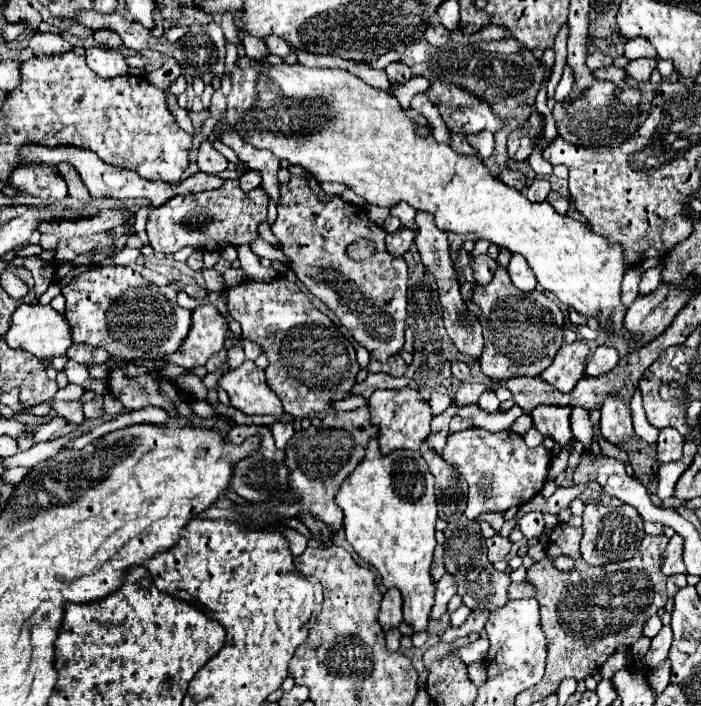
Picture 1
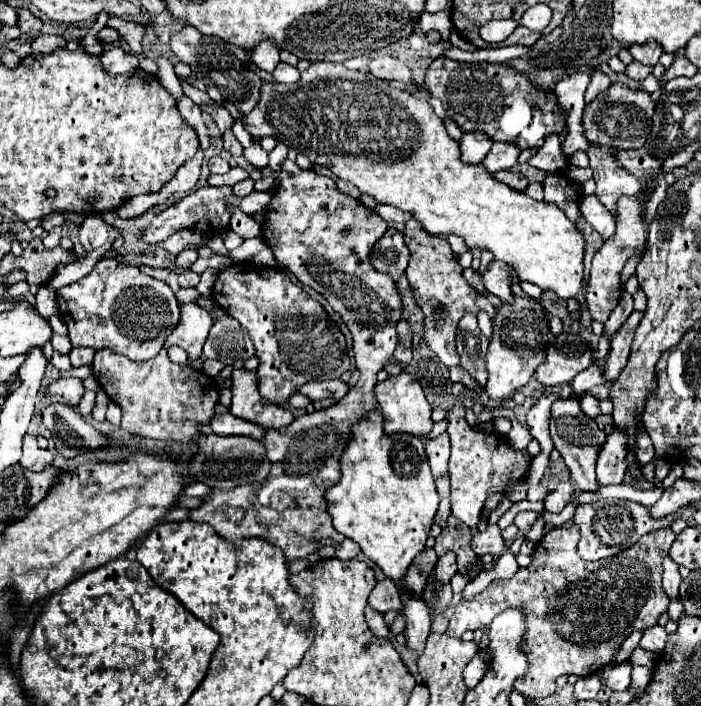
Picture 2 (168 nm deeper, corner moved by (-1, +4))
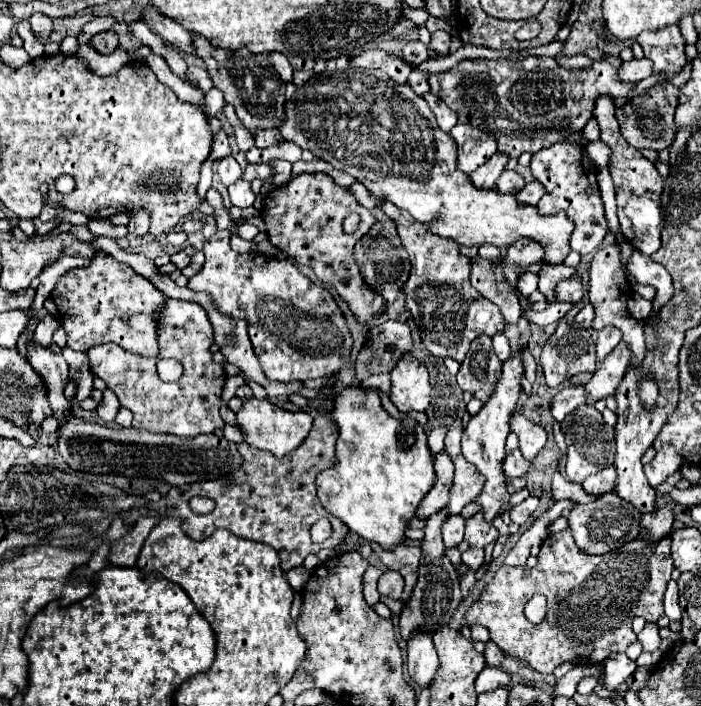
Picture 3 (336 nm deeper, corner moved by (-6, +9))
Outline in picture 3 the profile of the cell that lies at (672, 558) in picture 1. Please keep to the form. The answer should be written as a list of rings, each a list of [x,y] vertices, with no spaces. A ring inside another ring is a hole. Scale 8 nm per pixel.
[[[669,581],[669,585],[667,585],[667,593],[665,593],[665,615],[667,615],[671,621],[679,621],[679,619],[681,619],[677,581]]]

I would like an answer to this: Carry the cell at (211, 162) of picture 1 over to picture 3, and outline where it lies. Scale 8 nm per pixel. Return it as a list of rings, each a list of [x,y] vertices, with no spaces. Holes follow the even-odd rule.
[[[227,155],[227,157],[223,157],[221,161],[219,161],[219,167],[217,167],[217,173],[219,173],[219,177],[221,177],[221,181],[223,181],[223,185],[231,185],[231,183],[235,183],[239,177],[241,177],[241,167],[239,167],[239,163],[231,157],[231,155]]]

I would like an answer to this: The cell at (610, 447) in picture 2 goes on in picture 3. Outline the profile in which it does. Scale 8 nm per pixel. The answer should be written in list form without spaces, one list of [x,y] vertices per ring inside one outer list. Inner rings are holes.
[[[607,467],[595,475],[591,475],[589,479],[583,481],[583,489],[589,495],[603,495],[615,489],[615,467]]]

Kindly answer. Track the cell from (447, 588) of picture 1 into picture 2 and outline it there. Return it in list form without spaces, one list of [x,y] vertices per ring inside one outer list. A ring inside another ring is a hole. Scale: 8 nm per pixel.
[[[446,552],[444,556],[438,558],[438,564],[434,568],[434,578],[438,580],[438,584],[450,584],[454,574],[456,574],[456,554]]]

